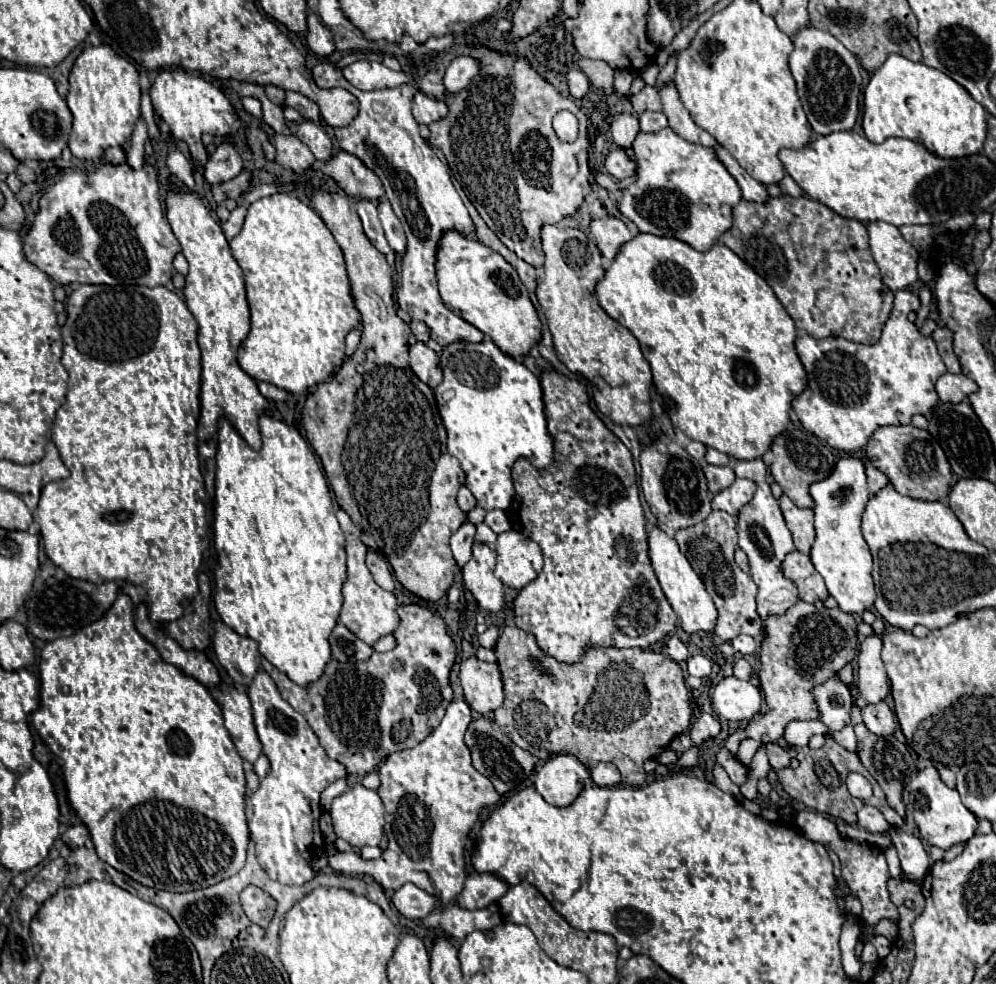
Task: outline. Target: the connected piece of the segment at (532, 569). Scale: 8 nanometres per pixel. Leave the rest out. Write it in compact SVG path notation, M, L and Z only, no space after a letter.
M511 529L497 537L495 575L509 587L521 589L543 569L543 551L527 535Z

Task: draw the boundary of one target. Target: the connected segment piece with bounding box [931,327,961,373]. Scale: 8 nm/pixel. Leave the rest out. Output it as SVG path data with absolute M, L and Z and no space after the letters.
M937 327L937 329L931 333L931 337L935 339L937 351L939 351L939 355L941 355L943 363L945 363L947 371L949 371L949 373L961 373L959 359L957 359L955 353L953 353L953 335L951 335L951 331L945 329L945 327Z

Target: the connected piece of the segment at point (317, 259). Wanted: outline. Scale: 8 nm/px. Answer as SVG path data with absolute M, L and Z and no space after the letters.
M275 193L251 203L243 229L231 239L231 251L243 269L247 301L251 307L251 331L239 347L239 365L255 381L273 383L293 395L329 381L345 359L345 335L359 323L353 305L343 251L323 219L291 193Z

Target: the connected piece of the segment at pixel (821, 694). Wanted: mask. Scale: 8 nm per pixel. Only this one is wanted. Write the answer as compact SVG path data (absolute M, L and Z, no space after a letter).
M833 677L823 685L817 685L813 689L813 695L819 705L819 721L823 721L829 729L843 729L845 725L849 725L853 703L849 687L845 683Z

